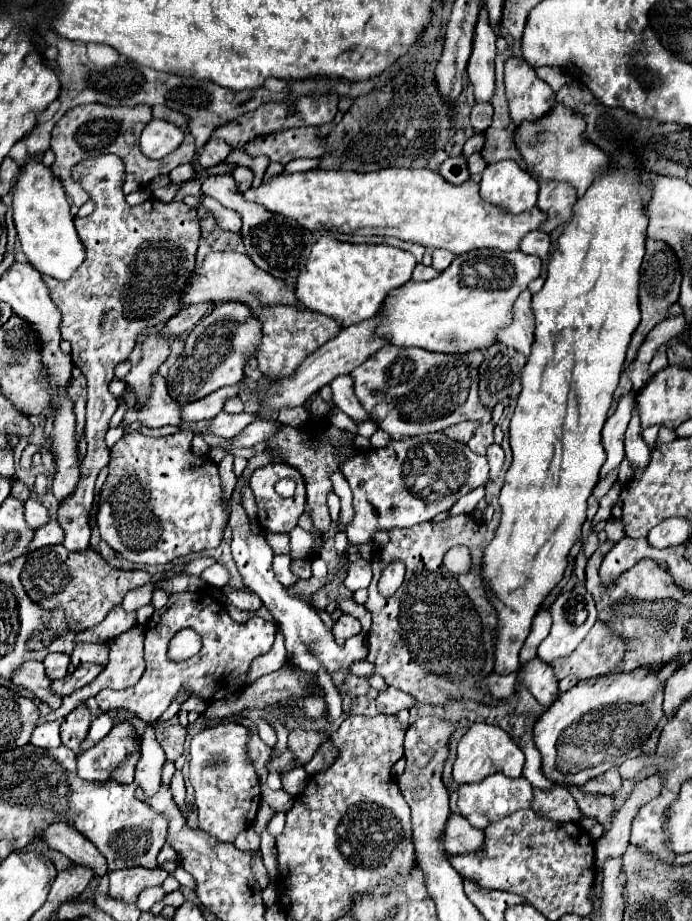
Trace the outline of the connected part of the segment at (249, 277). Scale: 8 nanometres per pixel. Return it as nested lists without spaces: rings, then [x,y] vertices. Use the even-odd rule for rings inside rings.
[[[210,253],[202,267],[194,273],[188,289],[184,291],[182,303],[192,305],[192,303],[202,303],[202,301],[238,301],[248,305],[250,309],[262,307],[262,305],[294,305],[298,309],[306,309],[300,301],[298,295],[294,293],[294,287],[288,287],[284,281],[278,281],[276,277],[270,277],[270,273],[262,273],[250,257],[242,253]]]

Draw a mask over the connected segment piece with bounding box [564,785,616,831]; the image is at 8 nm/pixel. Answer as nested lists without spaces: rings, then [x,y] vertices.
[[[564,785],[564,787],[570,789],[572,797],[578,801],[578,807],[586,817],[598,819],[598,823],[604,827],[604,831],[608,831],[612,827],[612,819],[616,815],[614,797],[600,795],[600,793],[584,793],[576,785]]]

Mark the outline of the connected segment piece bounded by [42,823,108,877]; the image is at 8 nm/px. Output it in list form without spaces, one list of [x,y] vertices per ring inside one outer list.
[[[64,823],[50,825],[42,833],[42,839],[52,849],[56,849],[56,851],[64,853],[66,857],[70,857],[74,863],[94,869],[98,877],[108,875],[108,865],[106,865],[106,859],[102,857],[102,853],[84,835],[80,835],[70,825],[64,825]]]

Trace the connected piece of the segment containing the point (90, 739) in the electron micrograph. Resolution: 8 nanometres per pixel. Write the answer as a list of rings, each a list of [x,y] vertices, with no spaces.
[[[108,713],[96,717],[92,721],[92,725],[90,725],[90,733],[88,733],[86,741],[84,741],[84,749],[90,749],[92,745],[96,745],[112,729],[112,725],[114,725],[114,717],[110,717]]]

